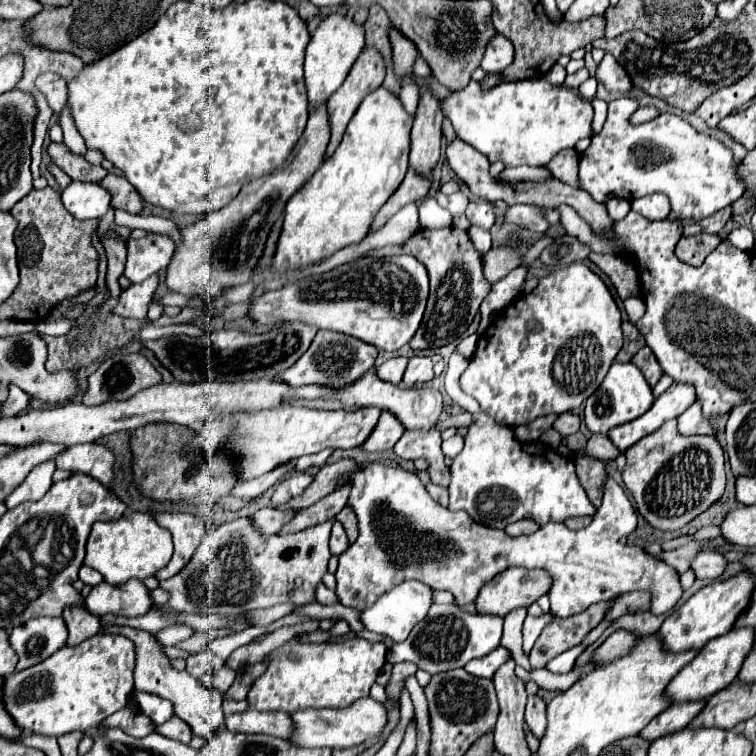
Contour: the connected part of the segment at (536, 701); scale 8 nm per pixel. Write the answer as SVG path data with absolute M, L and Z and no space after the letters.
M531 694L531 696L527 698L525 722L527 722L529 730L531 730L537 738L543 736L543 728L545 728L545 700L541 698L541 694Z

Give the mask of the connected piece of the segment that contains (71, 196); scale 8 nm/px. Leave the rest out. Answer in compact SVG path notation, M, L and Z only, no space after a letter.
M71 180L61 190L61 202L65 210L75 216L77 220L101 218L109 210L109 192L93 182L79 182Z

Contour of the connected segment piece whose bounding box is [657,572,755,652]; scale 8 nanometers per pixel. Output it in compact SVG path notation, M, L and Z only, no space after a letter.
M741 572L737 578L729 580L717 580L711 582L709 586L697 590L683 606L679 606L671 616L665 618L661 628L657 630L659 636L663 638L663 648L667 652L685 652L685 650L701 650L709 640L727 634L739 612L747 608L749 596L755 588L755 582L749 574Z

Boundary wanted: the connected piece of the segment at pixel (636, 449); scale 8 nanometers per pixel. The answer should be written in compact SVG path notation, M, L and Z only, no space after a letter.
M677 420L667 421L663 426L641 438L637 444L629 446L625 450L627 466L623 470L623 482L631 496L635 498L637 510L641 516L655 528L659 530L679 530L683 528L689 520L699 516L703 510L707 510L713 502L717 502L723 494L725 488L725 458L723 458L723 448L715 436L683 436L677 430Z

